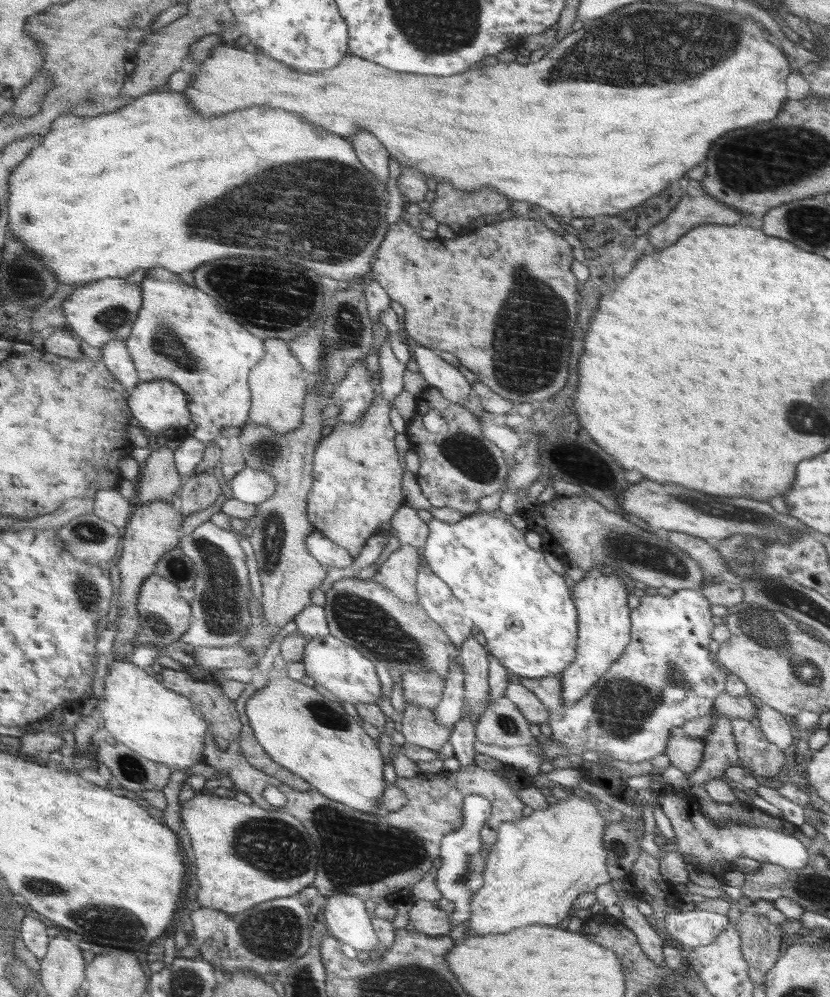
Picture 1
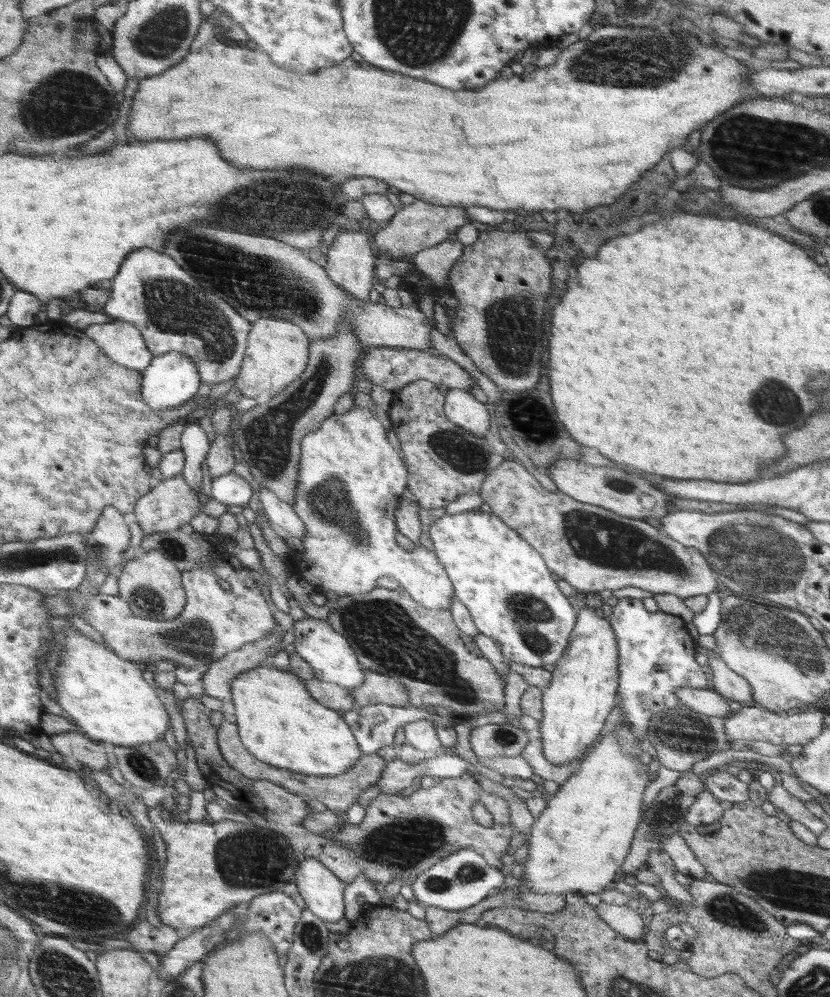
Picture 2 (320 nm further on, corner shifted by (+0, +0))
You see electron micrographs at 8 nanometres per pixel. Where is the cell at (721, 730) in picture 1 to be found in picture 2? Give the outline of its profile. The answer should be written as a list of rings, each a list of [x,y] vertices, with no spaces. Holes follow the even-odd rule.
[[[691,771],[684,772],[674,784],[664,787],[658,793],[658,796],[654,798],[650,809],[645,812],[640,827],[634,833],[630,851],[620,869],[626,874],[634,873],[636,870],[645,867],[646,858],[648,858],[650,852],[664,852],[662,839],[679,832],[680,827],[685,824],[685,817],[689,807],[697,799],[697,796],[704,791],[705,785],[702,776]]]

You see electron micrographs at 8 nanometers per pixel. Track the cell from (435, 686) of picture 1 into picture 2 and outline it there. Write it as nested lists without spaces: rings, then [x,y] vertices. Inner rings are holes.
[[[365,669],[364,673],[365,682],[351,689],[358,709],[373,704],[406,706],[409,694],[401,682],[370,669]]]

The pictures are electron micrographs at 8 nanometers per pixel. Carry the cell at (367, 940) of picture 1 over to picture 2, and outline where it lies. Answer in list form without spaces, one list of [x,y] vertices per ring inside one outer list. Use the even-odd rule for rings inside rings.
[[[305,857],[298,865],[294,880],[306,909],[318,918],[336,922],[345,916],[347,884],[320,861]]]

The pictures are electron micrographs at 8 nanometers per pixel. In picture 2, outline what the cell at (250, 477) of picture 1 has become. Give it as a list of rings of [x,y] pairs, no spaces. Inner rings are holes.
[[[234,471],[212,480],[211,498],[222,504],[243,506],[250,502],[253,493],[252,486]]]

